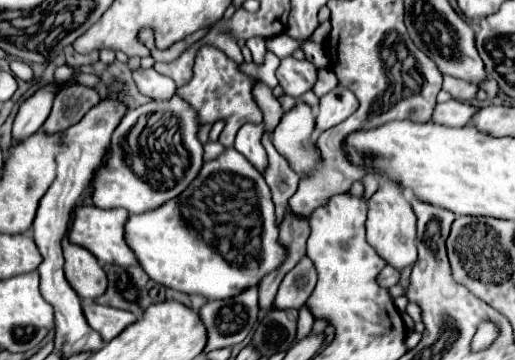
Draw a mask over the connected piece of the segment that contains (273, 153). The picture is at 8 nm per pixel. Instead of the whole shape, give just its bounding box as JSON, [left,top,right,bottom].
[262,135,300,225]

